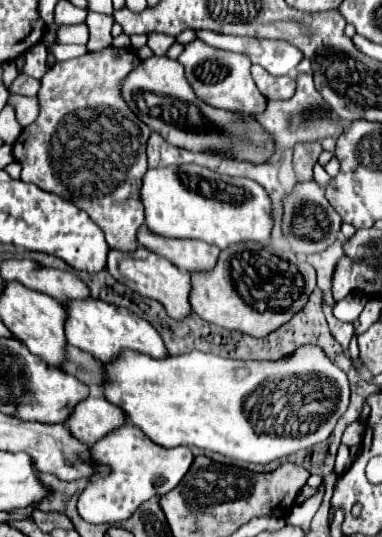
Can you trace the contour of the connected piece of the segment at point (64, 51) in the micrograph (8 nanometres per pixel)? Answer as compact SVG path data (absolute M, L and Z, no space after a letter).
M53 44L53 46L49 46L49 50L57 62L67 60L67 58L77 58L77 56L81 56L81 52L87 52L85 46L65 46L65 44Z

